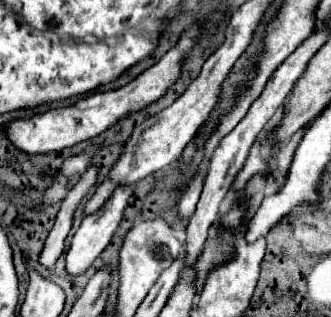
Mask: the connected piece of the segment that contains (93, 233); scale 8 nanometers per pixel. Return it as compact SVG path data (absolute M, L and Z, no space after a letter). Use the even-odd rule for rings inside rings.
M119 185L119 187L115 187L113 195L95 213L85 215L83 223L79 225L77 233L71 239L71 249L67 253L67 271L69 271L69 275L73 275L73 277L81 275L103 253L103 249L111 243L111 237L113 237L115 229L119 227L119 223L123 219L123 209L127 207L131 195L133 195L133 187L131 185Z

